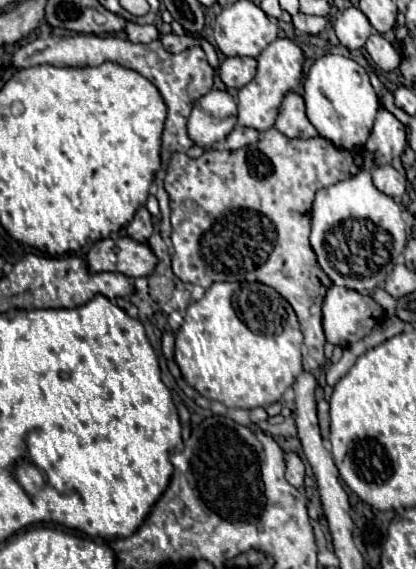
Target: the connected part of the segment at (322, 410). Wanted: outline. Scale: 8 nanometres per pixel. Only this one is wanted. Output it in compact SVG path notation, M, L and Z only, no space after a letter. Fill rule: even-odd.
M324 399L318 401L318 421L320 421L320 431L324 437L328 437L328 423L330 423L330 417L328 417L328 403Z

